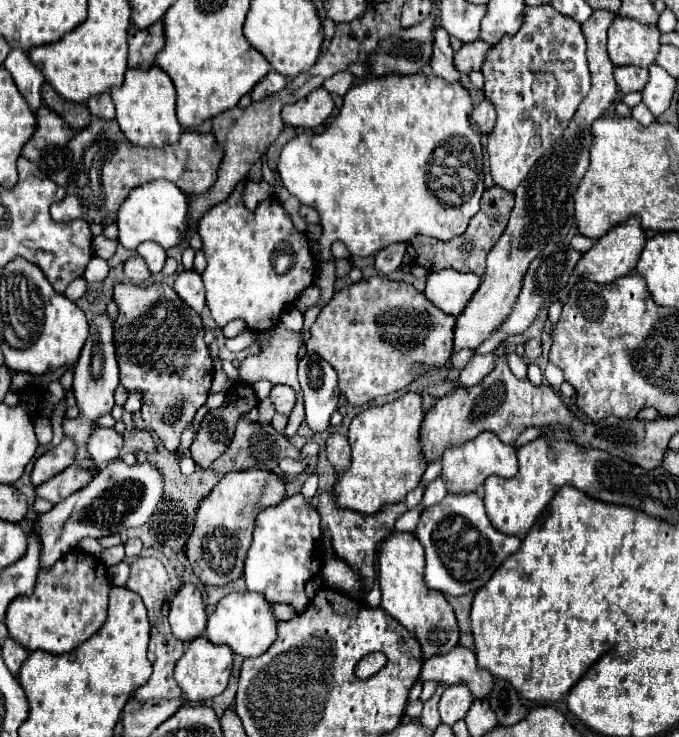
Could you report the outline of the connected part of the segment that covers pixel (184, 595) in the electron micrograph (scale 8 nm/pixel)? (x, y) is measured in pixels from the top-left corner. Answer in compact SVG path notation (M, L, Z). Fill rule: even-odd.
M184 584L170 604L170 628L182 642L192 642L206 630L206 608L202 594L194 584Z

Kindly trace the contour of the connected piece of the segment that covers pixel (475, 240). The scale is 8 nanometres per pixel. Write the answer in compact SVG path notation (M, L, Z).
M492 186L486 188L482 194L482 204L480 204L480 212L472 218L466 234L450 240L450 242L440 242L436 238L428 238L428 236L416 236L408 242L408 254L412 258L412 264L424 266L428 272L436 272L442 268L454 268L460 272L472 272L482 276L486 270L486 254L492 250L494 242L502 236L510 212L514 206L514 196L508 194L506 190Z

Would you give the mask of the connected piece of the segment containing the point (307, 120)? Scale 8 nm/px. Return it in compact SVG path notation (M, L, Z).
M318 88L300 102L284 106L282 120L292 128L316 128L332 114L332 110L334 110L334 100L330 92Z

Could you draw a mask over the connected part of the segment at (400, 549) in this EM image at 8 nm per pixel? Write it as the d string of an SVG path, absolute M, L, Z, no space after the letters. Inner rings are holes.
M394 534L384 540L382 552L380 552L380 588L382 588L382 608L392 618L396 618L410 634L414 634L414 638L418 638L424 658L446 654L448 650L452 650L458 644L460 630L456 624L454 610L448 604L448 600L444 598L444 594L440 594L438 590L428 590L428 586L424 582L424 548L414 534Z

